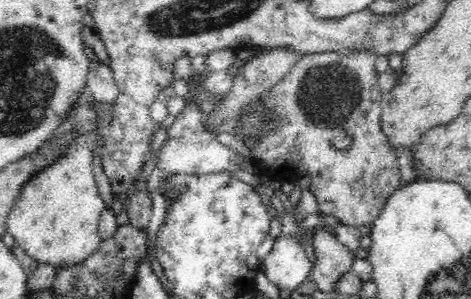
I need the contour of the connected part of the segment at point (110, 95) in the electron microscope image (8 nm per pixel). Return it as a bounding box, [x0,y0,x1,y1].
[86,58,118,104]

